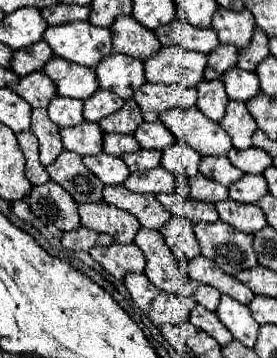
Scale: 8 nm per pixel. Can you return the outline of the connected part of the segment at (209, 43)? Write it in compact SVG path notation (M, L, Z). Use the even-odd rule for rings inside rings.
M173 20L167 26L161 26L155 30L155 36L165 34L171 44L179 44L189 50L197 50L201 54L209 54L219 46L219 40L211 28L193 28L187 20Z

